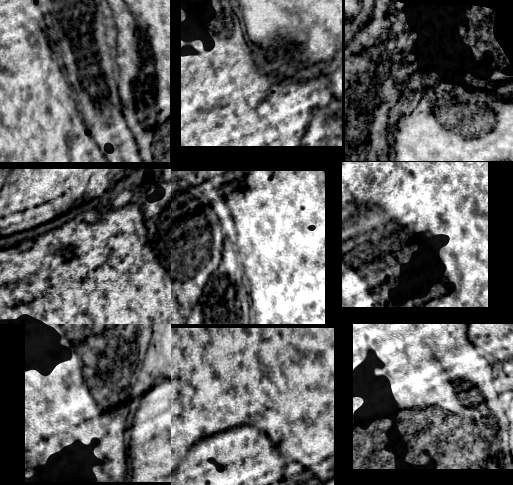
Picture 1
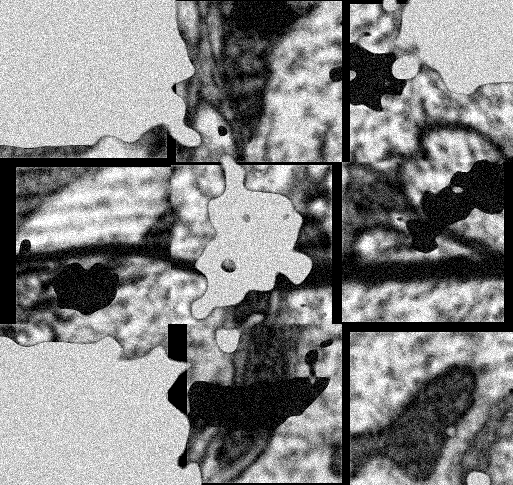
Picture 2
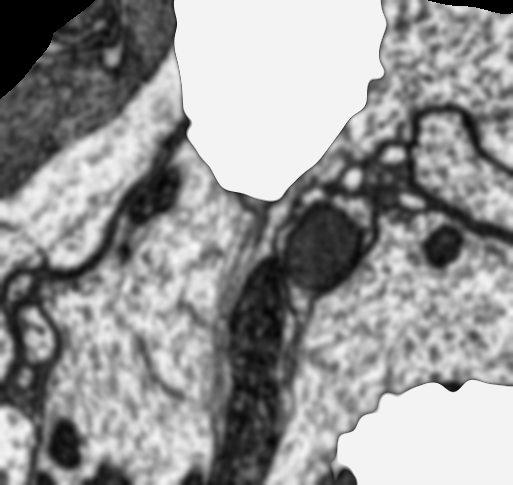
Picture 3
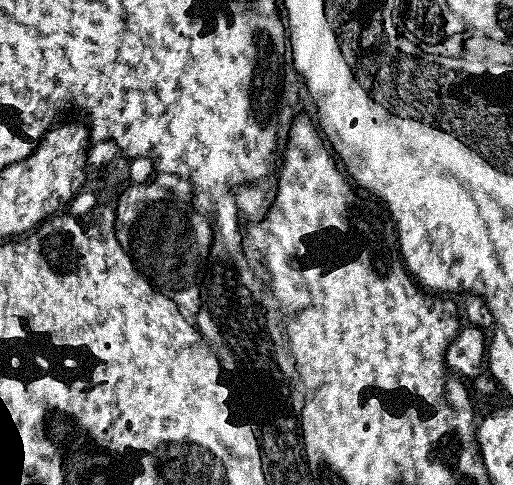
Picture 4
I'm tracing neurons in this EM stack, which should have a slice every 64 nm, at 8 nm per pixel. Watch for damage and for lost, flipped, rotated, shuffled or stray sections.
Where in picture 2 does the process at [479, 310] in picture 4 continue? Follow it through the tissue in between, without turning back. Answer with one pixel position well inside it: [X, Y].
[29, 286]

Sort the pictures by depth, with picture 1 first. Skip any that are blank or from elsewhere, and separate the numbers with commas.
1, 2, 3, 4

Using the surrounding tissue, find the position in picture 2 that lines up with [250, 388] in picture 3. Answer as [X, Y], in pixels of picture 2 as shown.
[262, 337]

